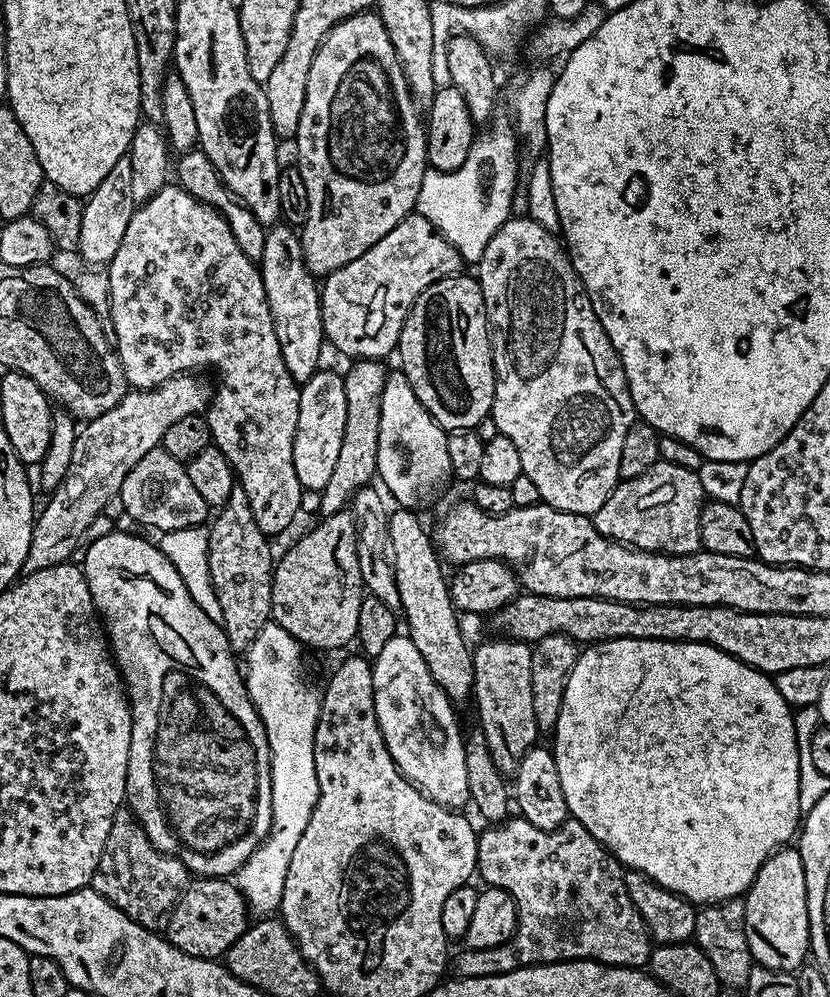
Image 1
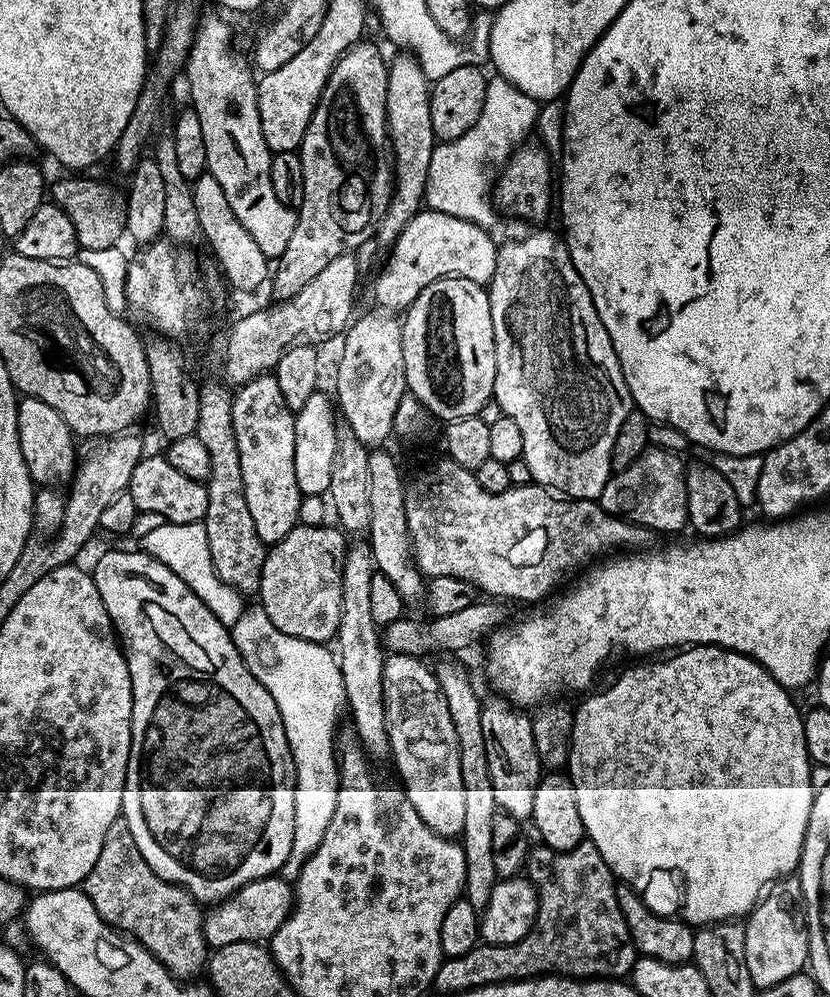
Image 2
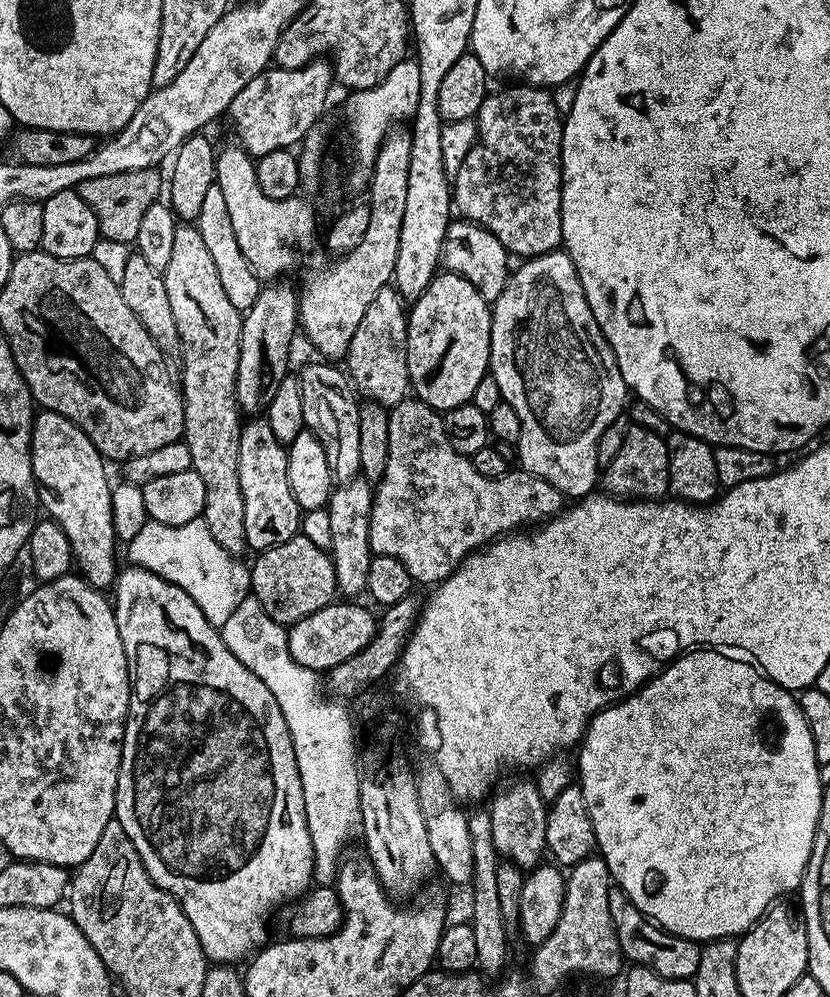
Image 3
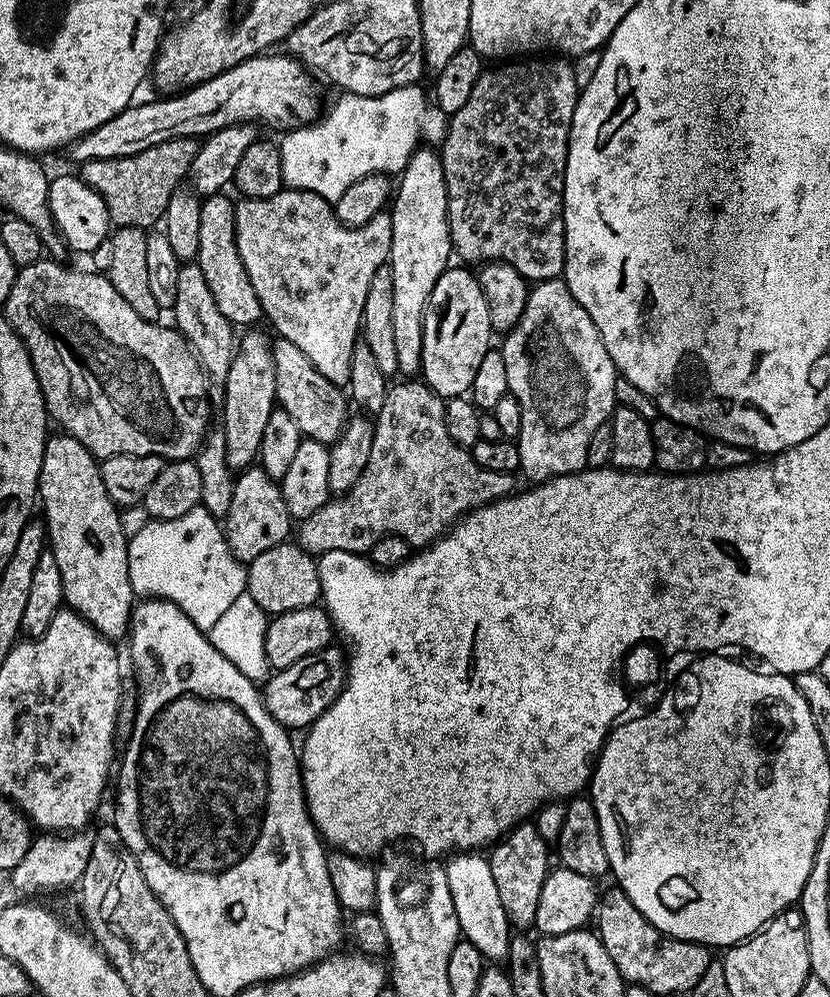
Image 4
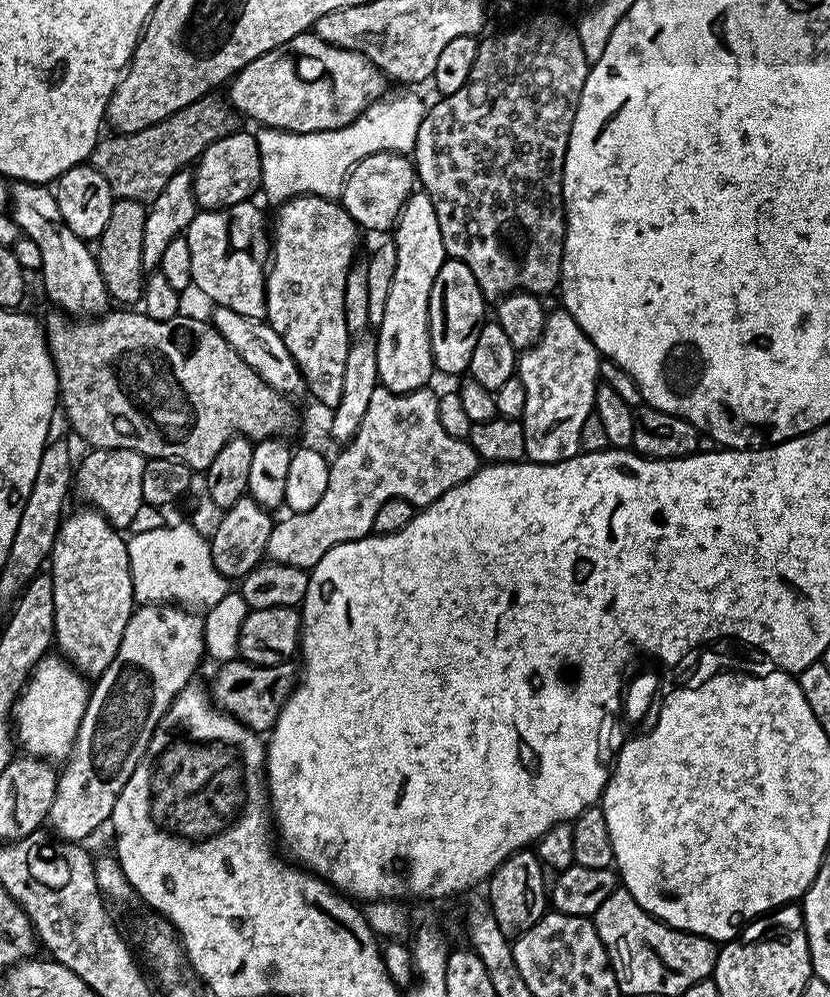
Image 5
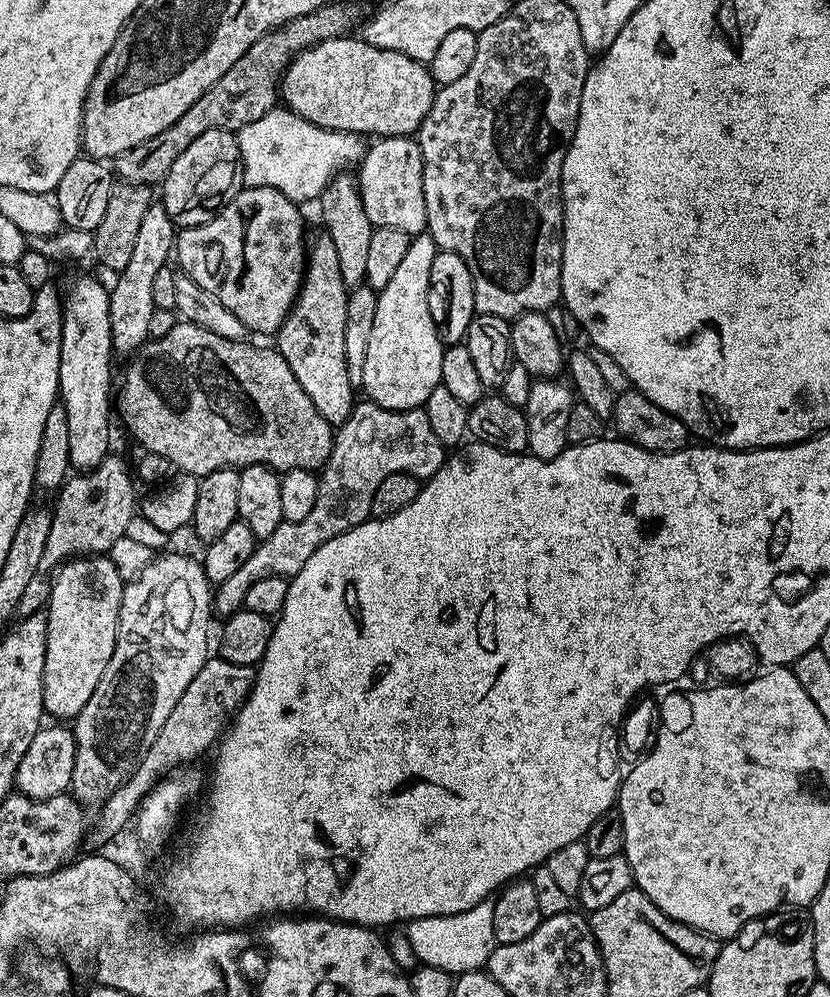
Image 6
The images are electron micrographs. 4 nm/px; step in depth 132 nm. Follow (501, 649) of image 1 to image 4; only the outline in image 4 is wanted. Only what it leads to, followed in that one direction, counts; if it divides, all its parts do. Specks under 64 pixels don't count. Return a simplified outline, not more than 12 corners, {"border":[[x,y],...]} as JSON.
{"border":[[516,825],[487,857],[509,925],[531,929],[549,841]]}

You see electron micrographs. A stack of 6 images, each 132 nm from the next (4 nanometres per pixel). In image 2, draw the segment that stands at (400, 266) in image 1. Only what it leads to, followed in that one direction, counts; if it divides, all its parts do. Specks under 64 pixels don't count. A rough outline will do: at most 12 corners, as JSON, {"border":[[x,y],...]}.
{"border":[[421,210],[372,284],[406,310],[447,276],[487,284],[498,240],[453,214]]}

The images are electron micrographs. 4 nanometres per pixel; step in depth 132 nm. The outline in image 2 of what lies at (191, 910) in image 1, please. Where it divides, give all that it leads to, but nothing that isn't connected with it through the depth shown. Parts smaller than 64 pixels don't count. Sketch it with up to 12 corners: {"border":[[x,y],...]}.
{"border":[[273,874],[203,913],[212,950],[271,941],[292,913],[293,885]]}

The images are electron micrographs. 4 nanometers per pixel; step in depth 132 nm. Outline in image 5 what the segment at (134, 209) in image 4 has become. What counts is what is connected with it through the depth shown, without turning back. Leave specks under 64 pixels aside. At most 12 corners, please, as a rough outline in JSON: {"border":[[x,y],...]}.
{"border":[[209,94],[146,130],[90,163],[113,197],[150,202],[206,146],[241,131]]}

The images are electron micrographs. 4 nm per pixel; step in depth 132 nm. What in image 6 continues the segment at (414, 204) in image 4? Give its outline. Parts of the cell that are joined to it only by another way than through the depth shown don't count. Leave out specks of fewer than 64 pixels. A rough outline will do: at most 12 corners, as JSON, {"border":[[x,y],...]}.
{"border":[[413,236],[378,310],[359,387],[423,408],[446,347],[430,318],[431,236]]}

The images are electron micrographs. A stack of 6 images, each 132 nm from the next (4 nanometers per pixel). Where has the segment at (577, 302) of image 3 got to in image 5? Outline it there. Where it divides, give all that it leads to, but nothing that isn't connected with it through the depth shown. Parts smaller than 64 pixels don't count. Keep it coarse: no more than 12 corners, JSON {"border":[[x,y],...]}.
{"border":[[563,310],[518,356],[526,457],[580,455],[602,357]]}

